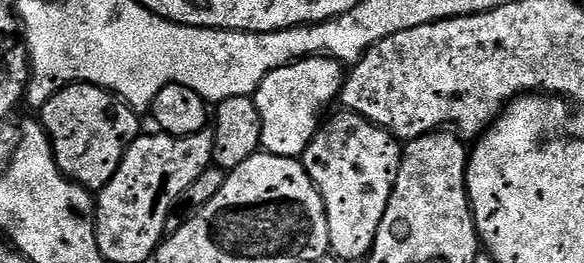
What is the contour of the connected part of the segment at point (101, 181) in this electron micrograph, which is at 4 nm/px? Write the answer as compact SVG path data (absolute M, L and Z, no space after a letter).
M67 84L39 109L38 119L52 139L52 152L62 174L89 190L106 187L126 150L142 132L141 117L120 97L96 84Z

